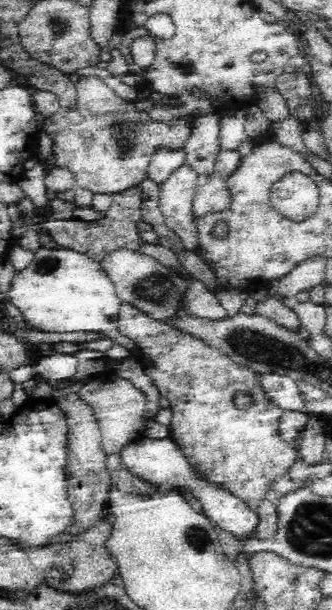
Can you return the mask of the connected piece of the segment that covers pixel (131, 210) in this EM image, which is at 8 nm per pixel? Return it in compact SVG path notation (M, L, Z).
M139 186L125 190L118 194L112 194L112 207L102 220L96 222L80 221L78 219L48 219L44 224L38 224L36 228L46 228L50 236L58 242L62 248L74 248L89 256L94 262L100 262L107 252L115 248L140 248L140 237L136 222L140 219L140 193Z

